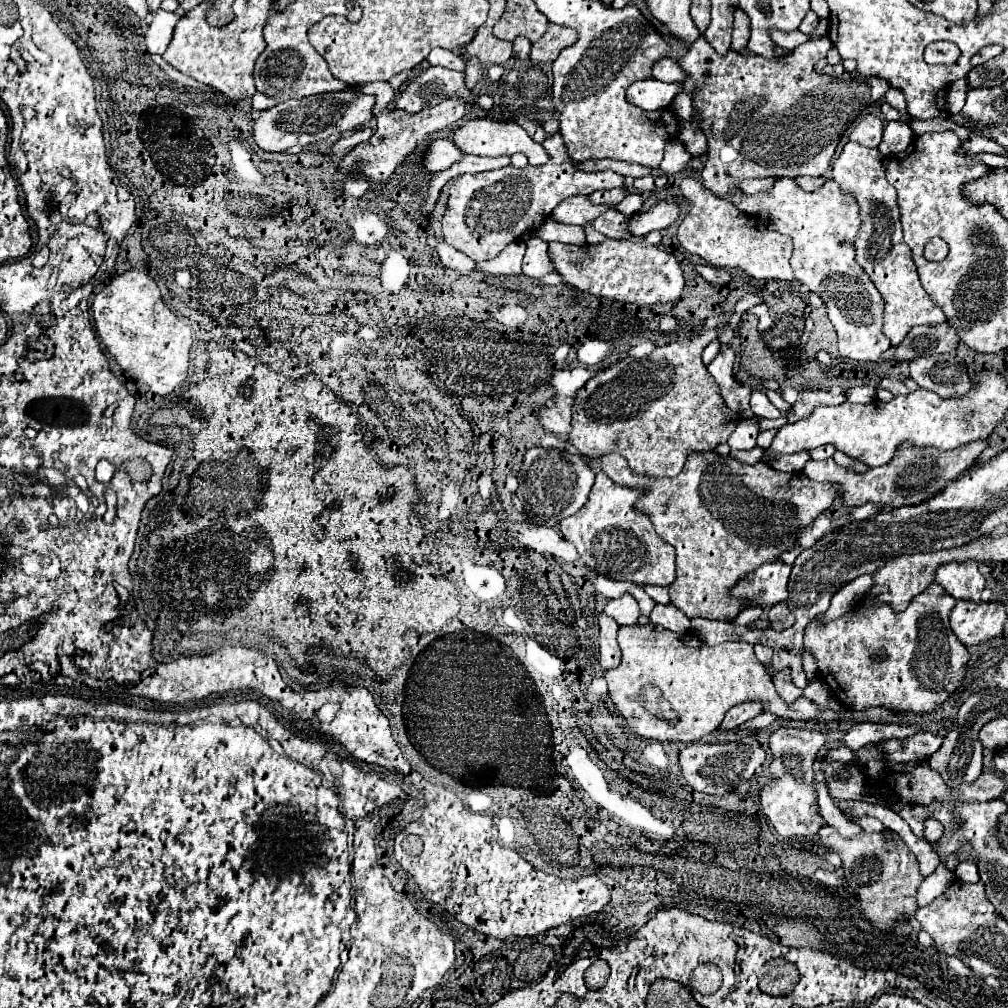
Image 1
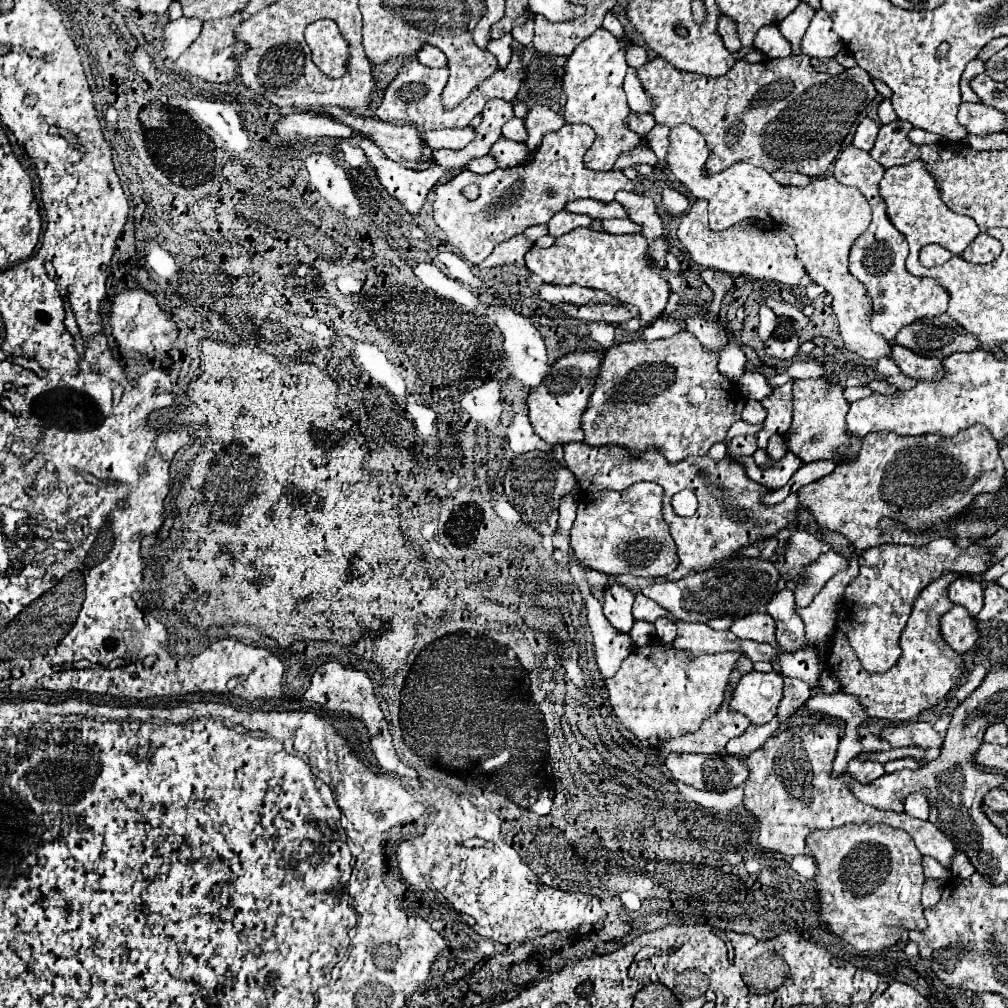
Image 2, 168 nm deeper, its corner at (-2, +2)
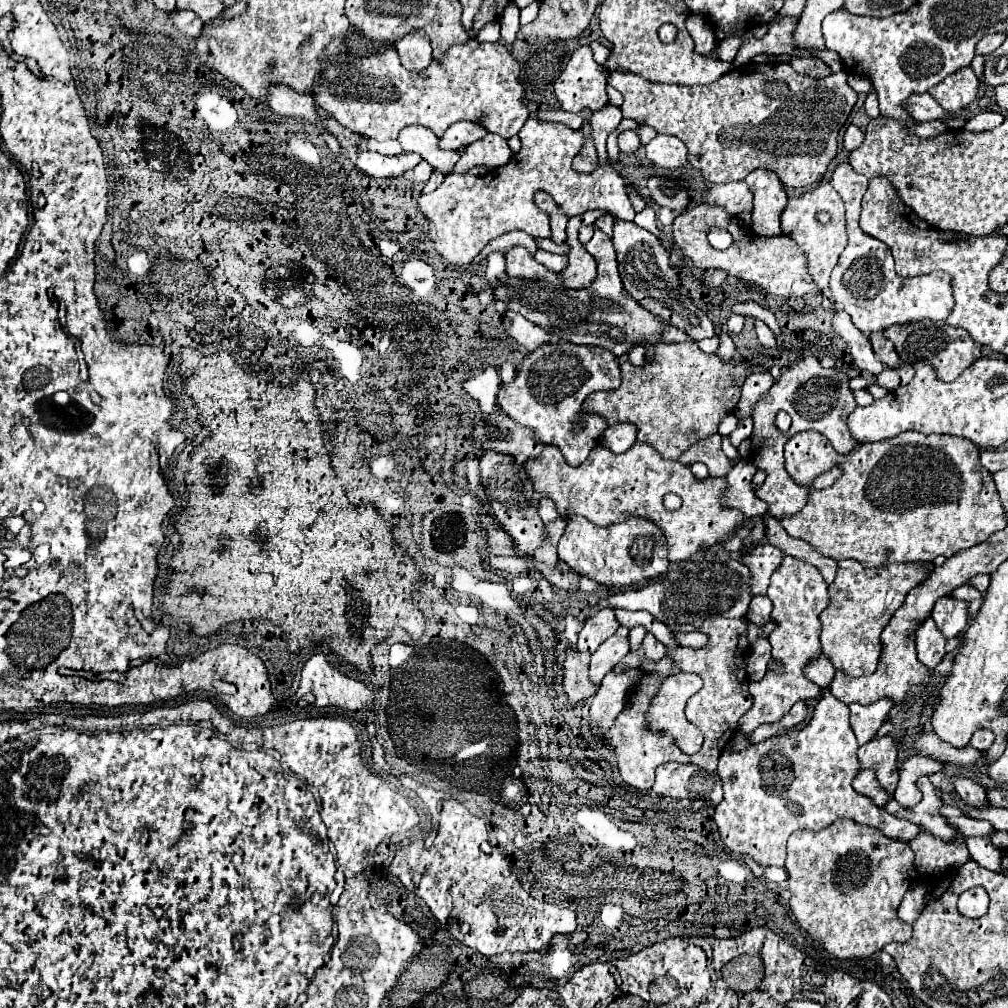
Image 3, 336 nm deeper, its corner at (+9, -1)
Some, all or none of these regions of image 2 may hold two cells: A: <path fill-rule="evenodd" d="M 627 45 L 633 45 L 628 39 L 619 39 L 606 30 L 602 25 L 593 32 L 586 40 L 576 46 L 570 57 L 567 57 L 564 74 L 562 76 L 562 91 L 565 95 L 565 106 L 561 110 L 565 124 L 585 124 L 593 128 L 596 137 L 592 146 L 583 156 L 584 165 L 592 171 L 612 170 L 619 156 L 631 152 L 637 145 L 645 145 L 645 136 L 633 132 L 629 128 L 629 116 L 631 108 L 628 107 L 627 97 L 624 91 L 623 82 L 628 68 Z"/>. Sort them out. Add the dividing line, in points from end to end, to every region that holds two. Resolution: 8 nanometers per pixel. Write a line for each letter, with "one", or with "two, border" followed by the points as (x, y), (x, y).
A: one

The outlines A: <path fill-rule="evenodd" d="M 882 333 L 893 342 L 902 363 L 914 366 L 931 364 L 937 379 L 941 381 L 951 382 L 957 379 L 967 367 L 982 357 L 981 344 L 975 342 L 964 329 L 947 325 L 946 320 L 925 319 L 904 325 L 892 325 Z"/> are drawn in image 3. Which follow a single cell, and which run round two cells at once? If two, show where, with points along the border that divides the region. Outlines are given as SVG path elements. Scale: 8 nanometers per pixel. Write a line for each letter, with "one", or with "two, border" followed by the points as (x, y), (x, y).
A: one

